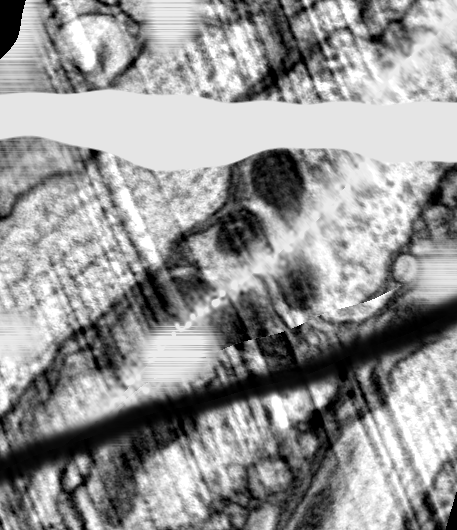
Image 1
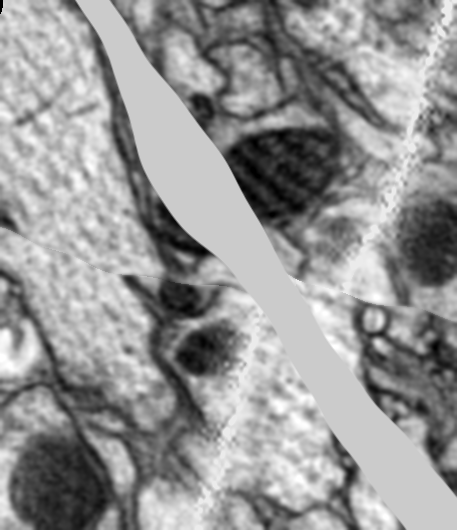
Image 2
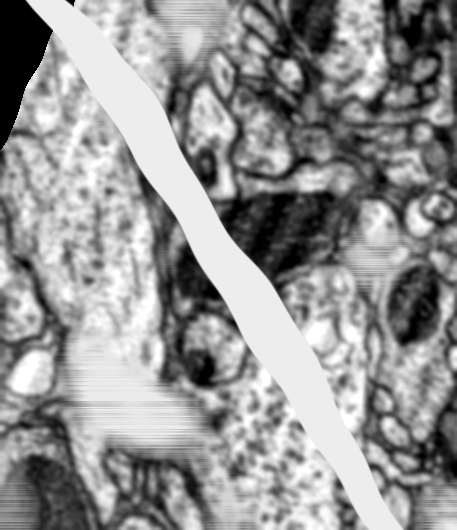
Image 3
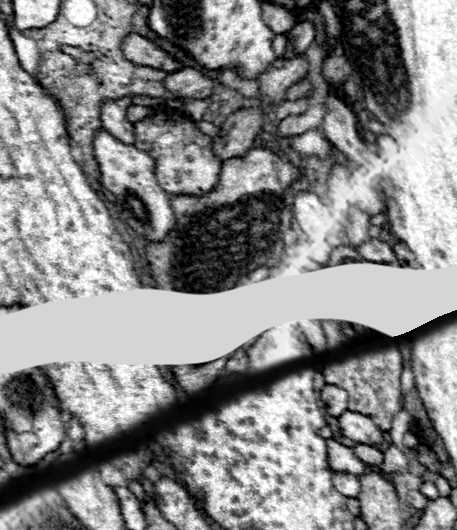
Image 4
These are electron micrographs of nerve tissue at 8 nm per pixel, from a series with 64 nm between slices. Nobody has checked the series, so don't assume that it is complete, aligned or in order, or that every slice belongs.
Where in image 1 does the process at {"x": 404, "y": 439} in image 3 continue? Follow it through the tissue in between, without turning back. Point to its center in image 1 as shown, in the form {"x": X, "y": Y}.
{"x": 419, "y": 247}

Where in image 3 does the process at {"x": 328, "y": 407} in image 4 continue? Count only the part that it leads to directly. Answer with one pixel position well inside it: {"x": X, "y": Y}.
{"x": 381, "y": 402}

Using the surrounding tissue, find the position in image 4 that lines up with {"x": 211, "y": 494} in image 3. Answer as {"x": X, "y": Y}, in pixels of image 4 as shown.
{"x": 217, "y": 507}

